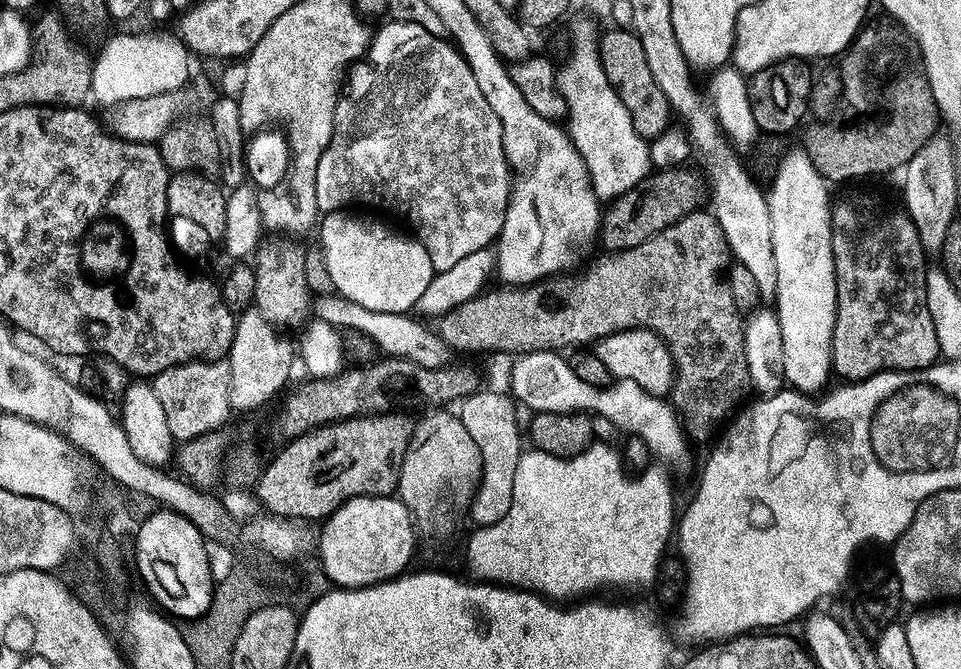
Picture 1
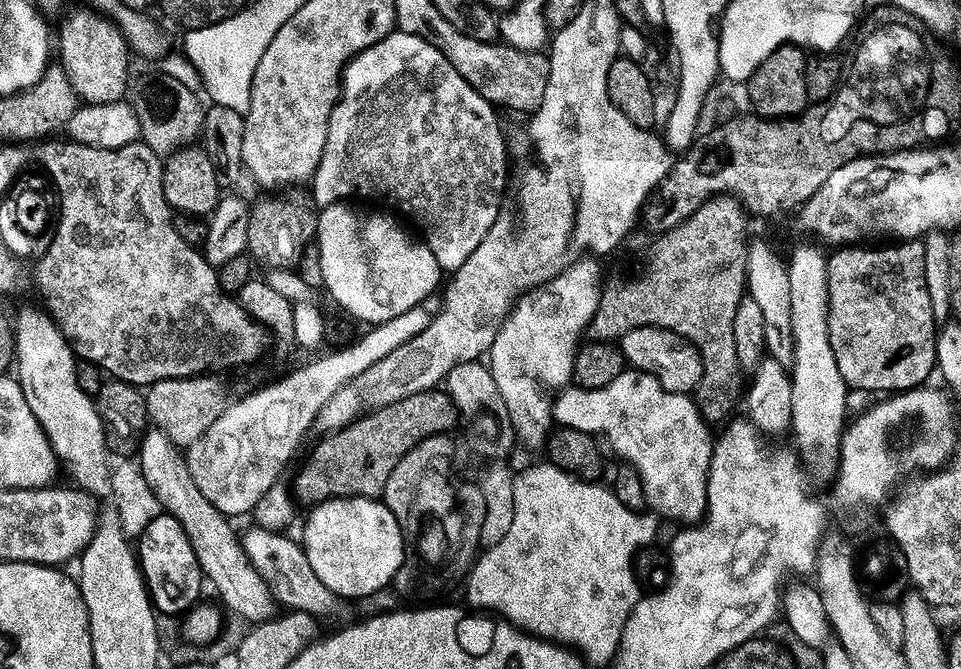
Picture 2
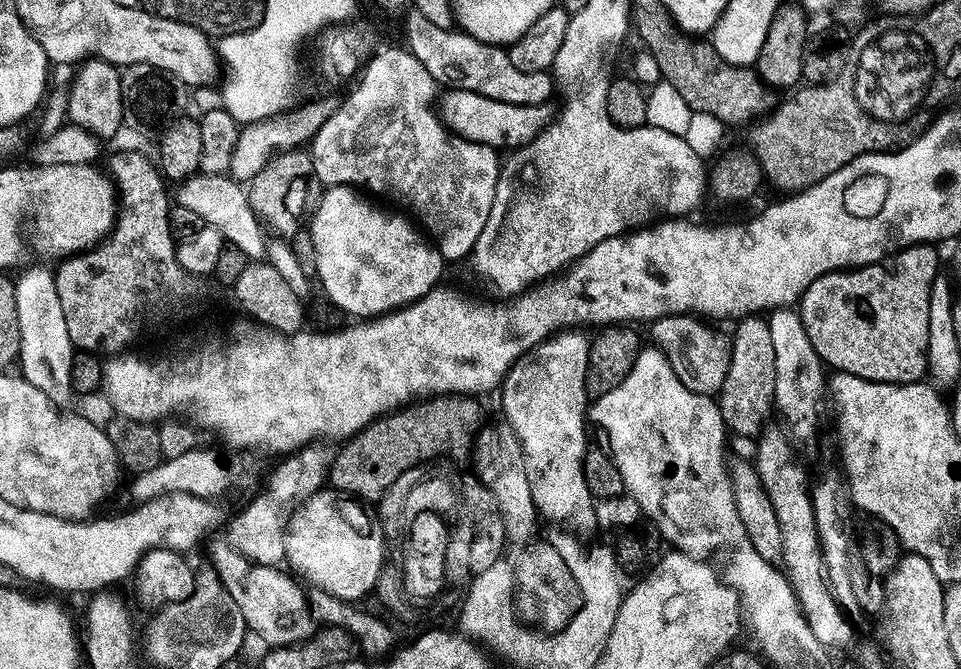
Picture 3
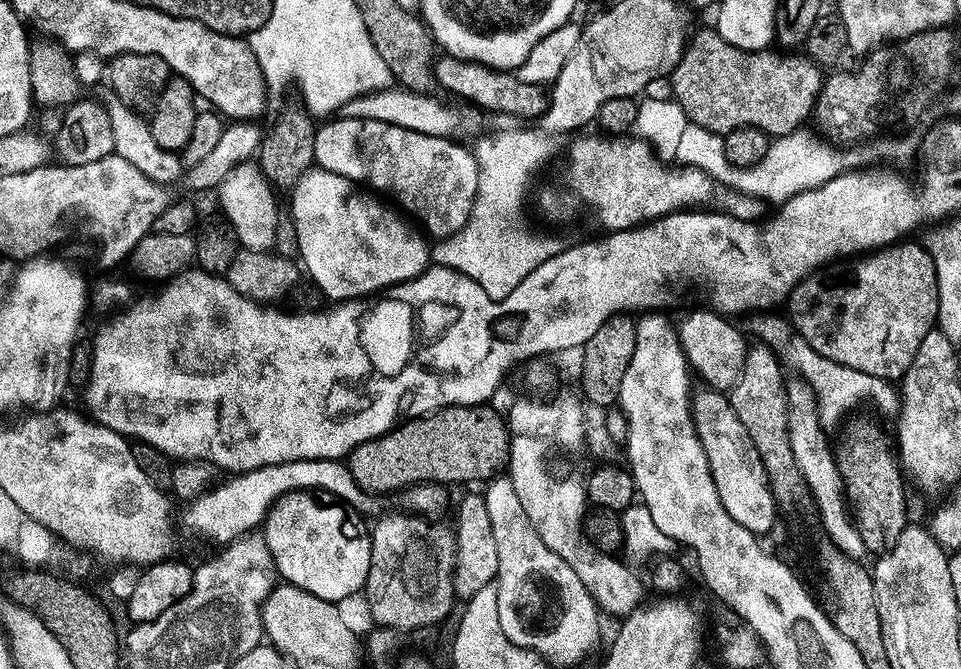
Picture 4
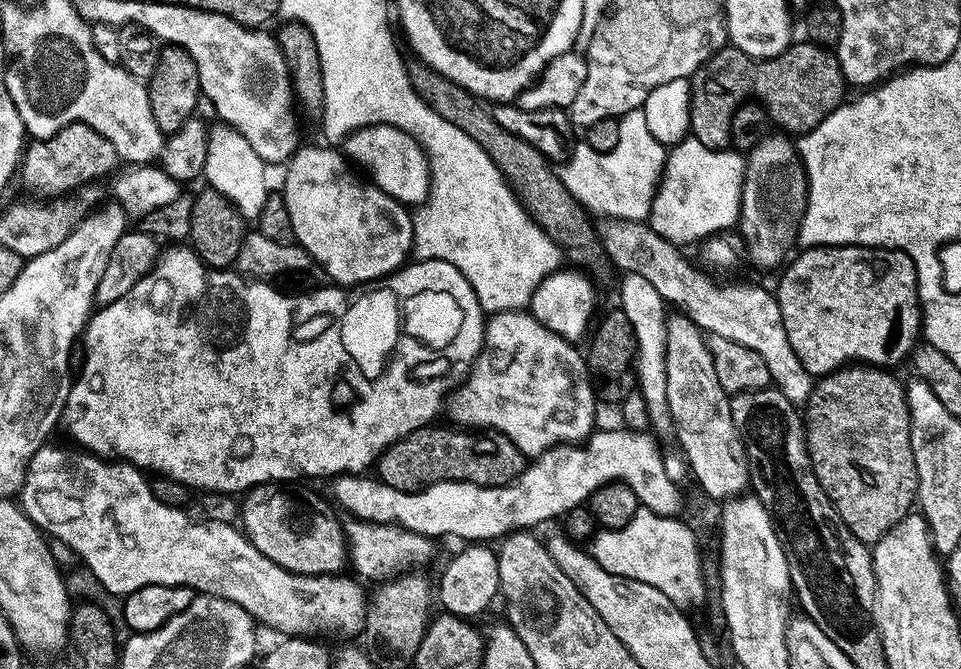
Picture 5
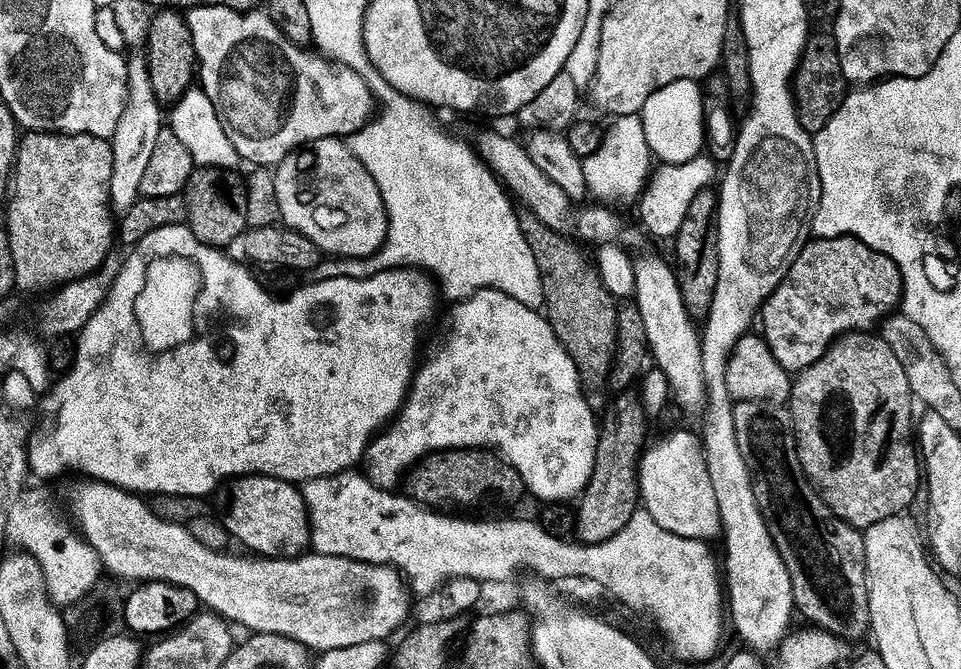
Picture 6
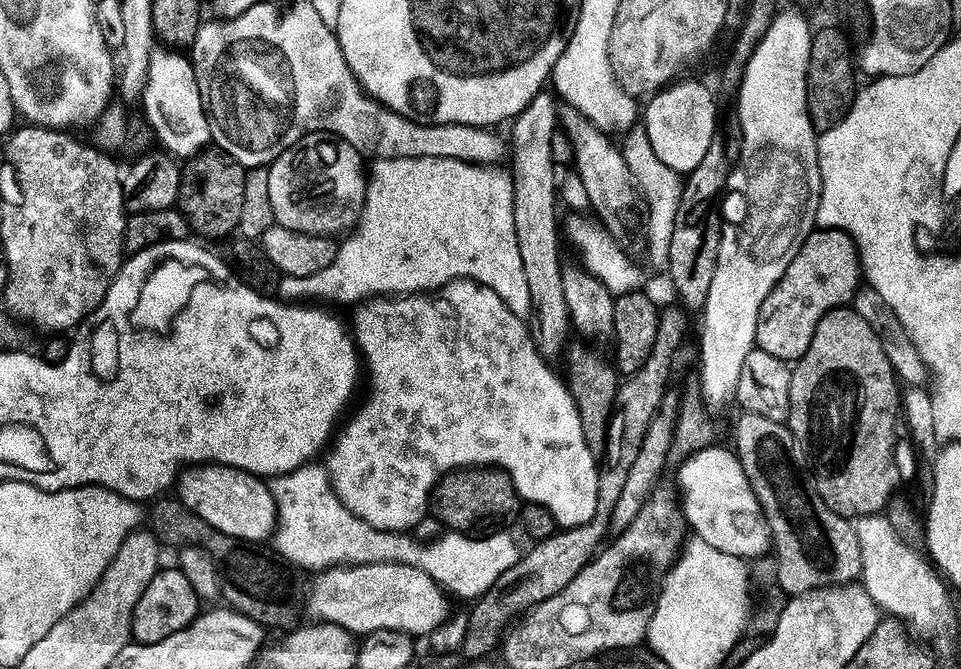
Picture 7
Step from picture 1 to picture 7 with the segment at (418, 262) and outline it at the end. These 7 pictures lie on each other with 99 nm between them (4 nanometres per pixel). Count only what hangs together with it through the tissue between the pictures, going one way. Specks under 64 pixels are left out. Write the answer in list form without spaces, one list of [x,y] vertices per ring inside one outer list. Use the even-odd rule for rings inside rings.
[[[304,136],[267,165],[276,223],[311,236],[335,237],[359,221],[364,208],[366,164],[358,150],[339,138]]]

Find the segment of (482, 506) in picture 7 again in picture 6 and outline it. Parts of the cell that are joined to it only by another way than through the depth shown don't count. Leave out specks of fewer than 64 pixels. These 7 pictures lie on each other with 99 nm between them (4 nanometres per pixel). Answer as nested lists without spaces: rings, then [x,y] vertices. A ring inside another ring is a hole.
[[[445,448],[443,452],[431,452],[429,456],[423,457],[411,469],[410,477],[412,476],[412,492],[410,491],[411,499],[415,500],[421,506],[435,506],[437,509],[447,509],[447,504],[512,504],[520,495],[525,495],[526,489],[522,478],[518,474],[518,470],[514,470],[514,466],[510,466],[510,462],[506,462],[504,457],[495,450],[486,448]]]

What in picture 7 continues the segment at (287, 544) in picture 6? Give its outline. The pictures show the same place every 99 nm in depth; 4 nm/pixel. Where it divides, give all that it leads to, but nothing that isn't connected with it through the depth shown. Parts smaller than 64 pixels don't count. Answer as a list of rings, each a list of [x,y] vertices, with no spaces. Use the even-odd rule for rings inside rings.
[[[222,464],[188,466],[179,473],[174,492],[193,516],[222,534],[230,534],[239,540],[260,542],[256,540],[264,540],[267,536],[269,539],[276,531],[276,503],[272,489],[252,472],[225,468]]]

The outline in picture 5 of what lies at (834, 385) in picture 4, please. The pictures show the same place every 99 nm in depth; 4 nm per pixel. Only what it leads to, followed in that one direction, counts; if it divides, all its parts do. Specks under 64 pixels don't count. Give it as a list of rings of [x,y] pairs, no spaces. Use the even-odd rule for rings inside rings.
[[[617,220],[602,228],[602,243],[604,255],[610,261],[620,267],[621,273],[633,272],[648,277],[650,286],[658,290],[658,294],[673,309],[679,310],[700,328],[700,331],[708,336],[718,338],[730,338],[730,342],[739,342],[740,345],[754,350],[766,362],[766,370],[770,370],[772,384],[791,404],[797,406],[807,405],[812,396],[814,377],[804,369],[802,362],[798,362],[798,356],[794,354],[794,348],[790,346],[790,338],[786,338],[786,326],[782,326],[782,312],[778,310],[778,302],[771,291],[759,288],[756,284],[715,284],[708,276],[703,276],[698,269],[694,268],[683,256],[684,252],[679,247],[670,243],[666,238],[660,237],[654,232],[650,224],[643,220]]]

